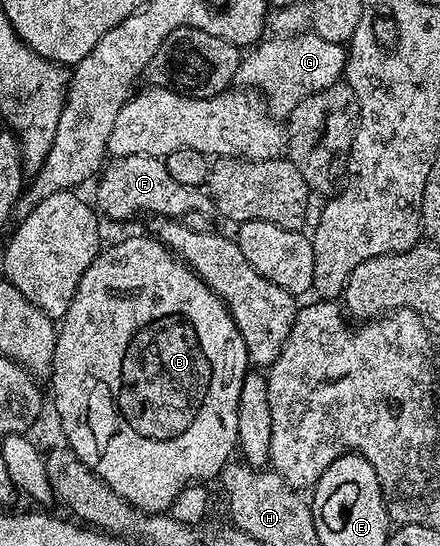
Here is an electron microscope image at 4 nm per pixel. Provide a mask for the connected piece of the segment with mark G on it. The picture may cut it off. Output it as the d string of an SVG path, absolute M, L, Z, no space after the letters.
M312 34L277 36L260 41L237 67L237 80L256 90L267 101L269 113L287 118L297 111L299 102L327 86L338 83L345 74L346 45L327 42Z

